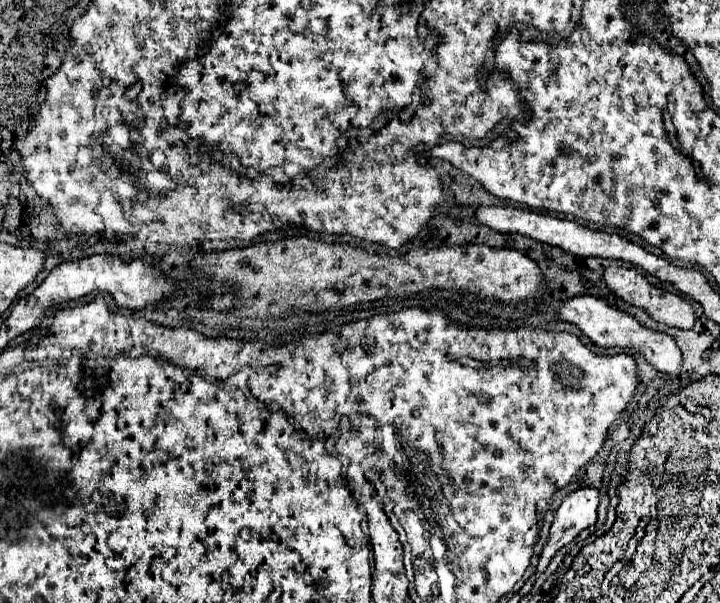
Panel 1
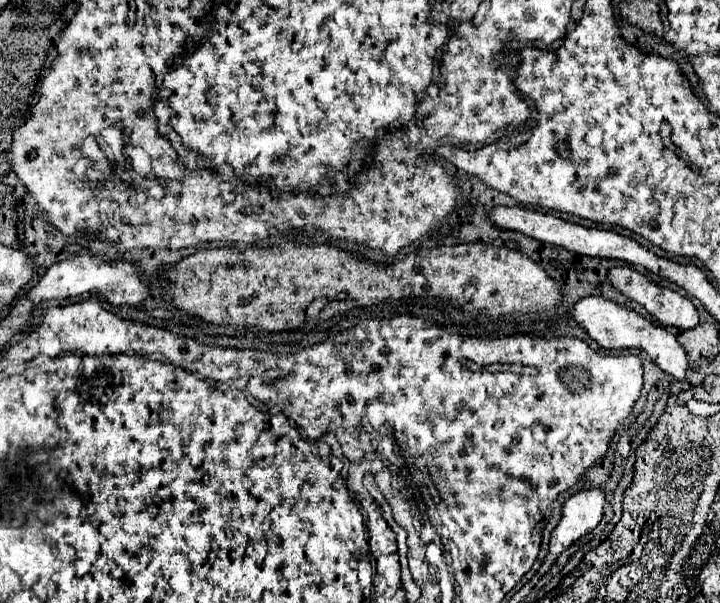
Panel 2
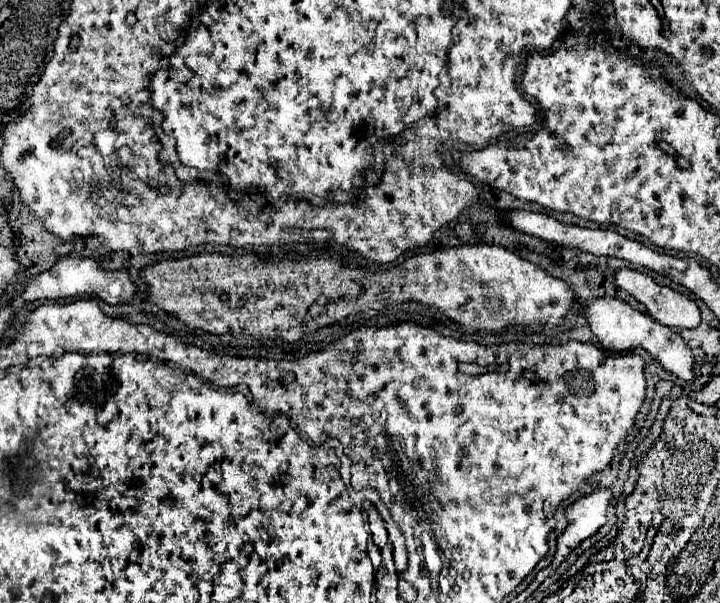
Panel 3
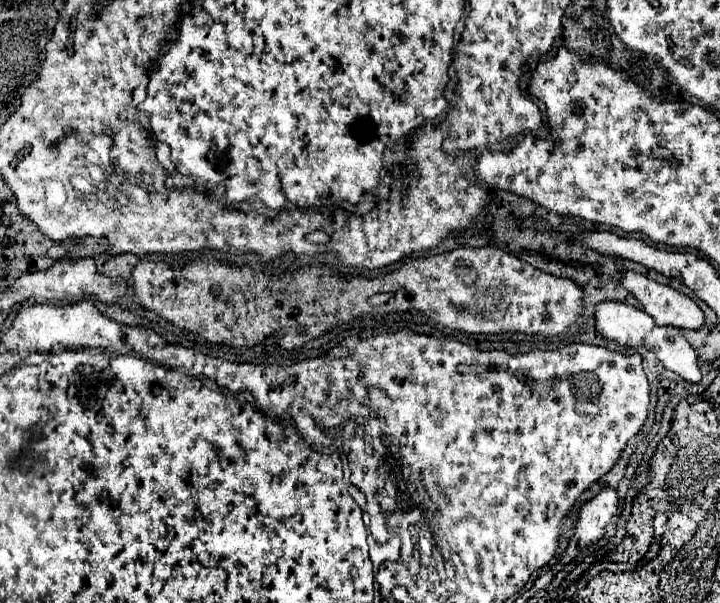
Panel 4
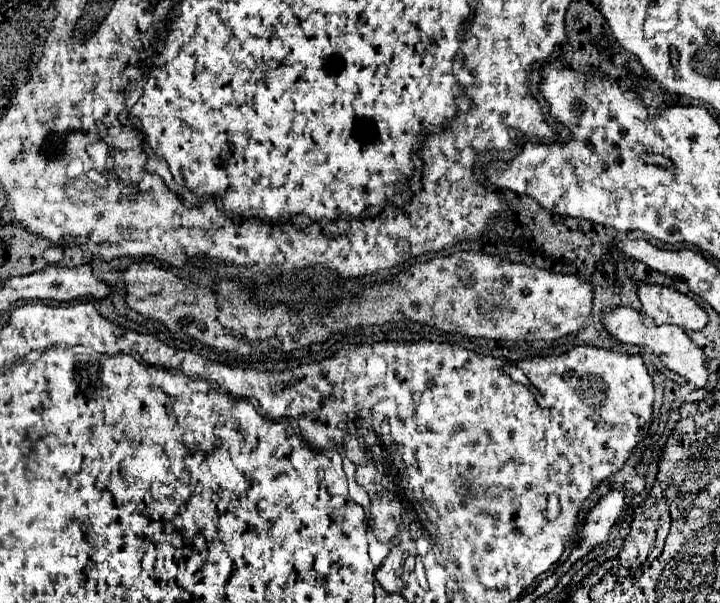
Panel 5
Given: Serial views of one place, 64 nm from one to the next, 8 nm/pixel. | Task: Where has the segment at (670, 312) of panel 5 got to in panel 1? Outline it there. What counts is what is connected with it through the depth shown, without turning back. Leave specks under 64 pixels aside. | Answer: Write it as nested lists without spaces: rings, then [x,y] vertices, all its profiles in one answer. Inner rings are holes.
[[[622,266],[620,268],[606,268],[604,270],[604,280],[606,280],[608,288],[616,296],[620,296],[624,302],[628,302],[632,306],[638,306],[638,308],[646,310],[656,322],[660,322],[664,326],[676,326],[676,328],[692,328],[694,326],[696,316],[694,316],[692,306],[686,300],[682,300],[678,294],[652,286],[638,270],[634,270],[634,268],[622,268]]]

